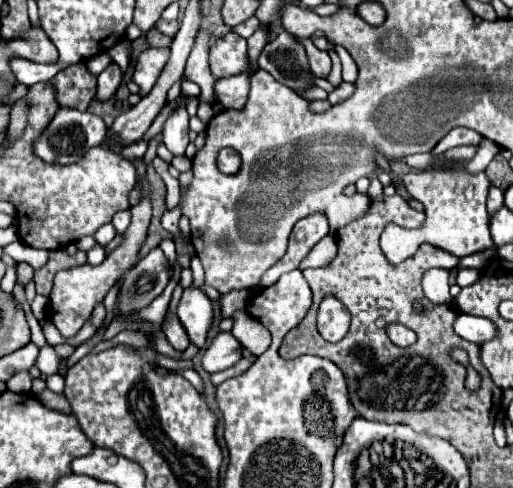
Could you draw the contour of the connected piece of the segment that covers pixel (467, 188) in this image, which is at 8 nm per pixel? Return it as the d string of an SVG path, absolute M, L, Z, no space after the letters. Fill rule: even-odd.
M441 159L441 167L431 167L419 173L405 173L401 183L413 199L423 203L427 219L419 229L413 231L393 223L386 226L381 234L381 249L391 263L401 263L403 259L411 257L423 243L435 245L455 257L465 257L473 251L495 247L489 235L489 219L485 209L487 189L491 185L485 173L471 175L465 171L465 163Z

